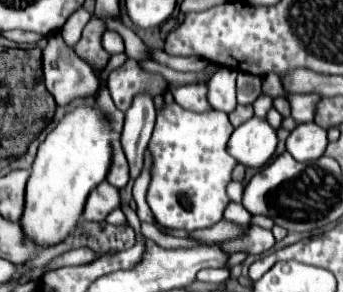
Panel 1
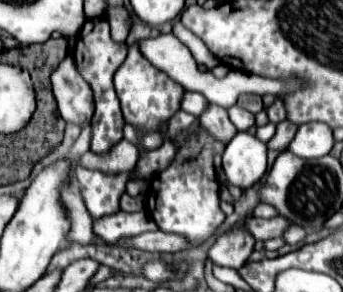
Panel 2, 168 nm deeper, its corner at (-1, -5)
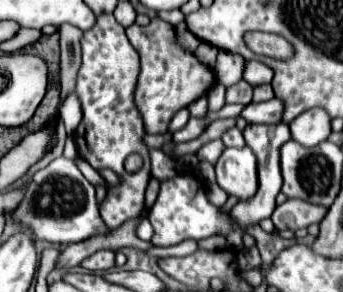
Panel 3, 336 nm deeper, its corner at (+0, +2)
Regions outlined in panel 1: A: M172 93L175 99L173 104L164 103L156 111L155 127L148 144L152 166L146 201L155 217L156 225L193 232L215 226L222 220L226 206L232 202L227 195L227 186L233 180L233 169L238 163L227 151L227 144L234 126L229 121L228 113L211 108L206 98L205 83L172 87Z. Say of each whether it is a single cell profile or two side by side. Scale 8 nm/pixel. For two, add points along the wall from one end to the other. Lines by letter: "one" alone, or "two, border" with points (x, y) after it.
A: two, border (174, 102), (191, 111), (210, 109)

